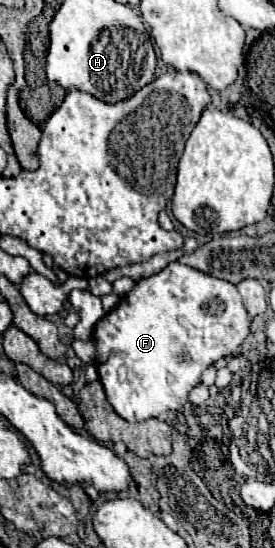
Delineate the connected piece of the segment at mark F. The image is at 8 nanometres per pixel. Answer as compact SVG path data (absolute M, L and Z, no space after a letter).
M170 262L158 274L138 280L134 288L120 298L118 306L98 320L92 330L92 340L96 344L94 366L108 402L116 414L128 422L142 422L168 410L180 410L188 402L190 390L200 384L202 372L220 358L238 352L238 346L250 334L248 326L248 312L242 304L237 285L186 264Z

